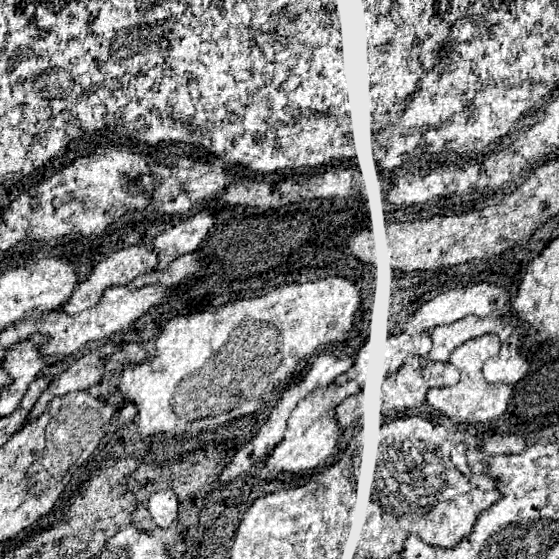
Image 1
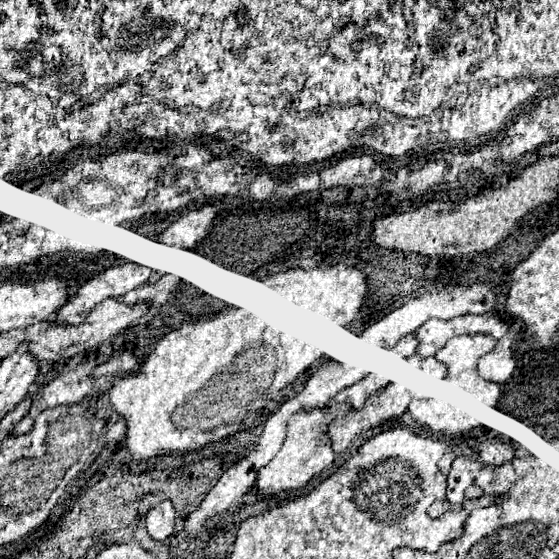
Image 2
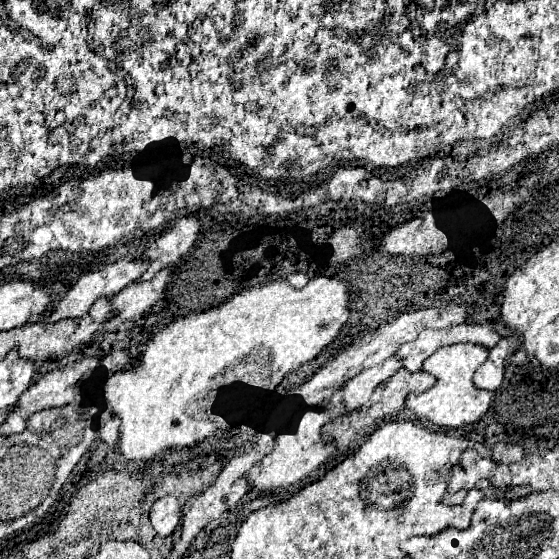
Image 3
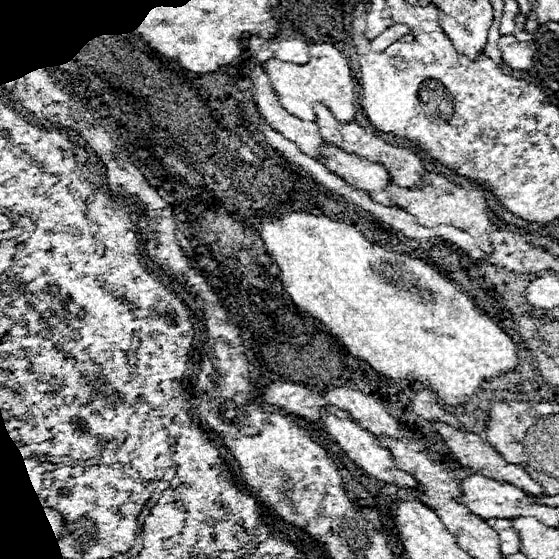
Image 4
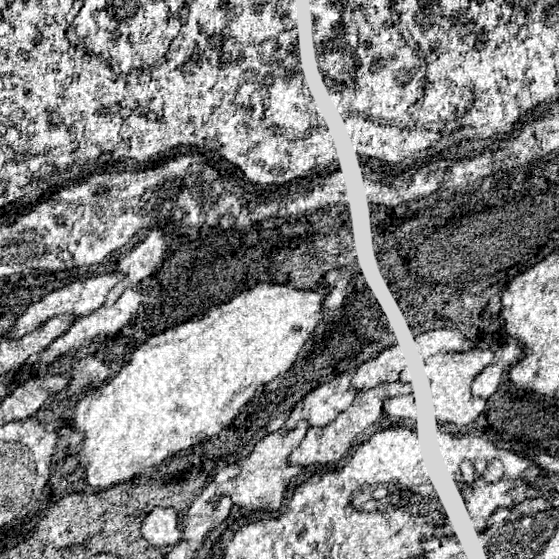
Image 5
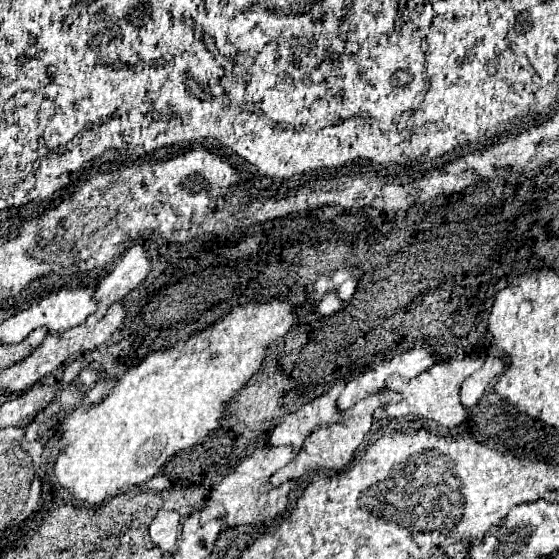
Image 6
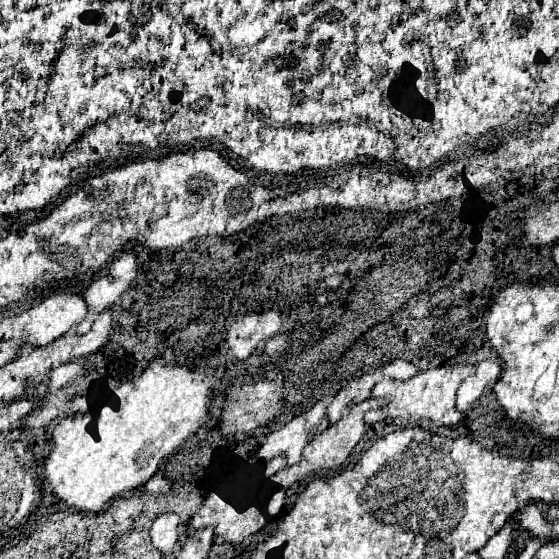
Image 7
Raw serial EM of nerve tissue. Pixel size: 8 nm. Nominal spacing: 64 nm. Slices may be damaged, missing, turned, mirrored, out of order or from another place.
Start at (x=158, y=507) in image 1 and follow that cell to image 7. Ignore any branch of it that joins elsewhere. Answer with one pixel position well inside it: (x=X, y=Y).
(x=164, y=532)

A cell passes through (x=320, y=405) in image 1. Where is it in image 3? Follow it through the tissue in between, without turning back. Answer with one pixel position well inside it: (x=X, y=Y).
(x=300, y=449)

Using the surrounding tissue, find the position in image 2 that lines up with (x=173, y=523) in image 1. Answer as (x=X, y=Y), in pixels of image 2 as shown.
(x=173, y=533)

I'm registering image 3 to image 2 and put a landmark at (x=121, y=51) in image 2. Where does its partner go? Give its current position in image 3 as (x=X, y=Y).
(x=117, y=58)

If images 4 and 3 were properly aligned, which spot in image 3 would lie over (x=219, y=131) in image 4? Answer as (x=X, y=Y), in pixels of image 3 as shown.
(x=440, y=282)

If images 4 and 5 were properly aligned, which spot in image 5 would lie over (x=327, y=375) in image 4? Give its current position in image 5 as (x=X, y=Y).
(x=166, y=288)

